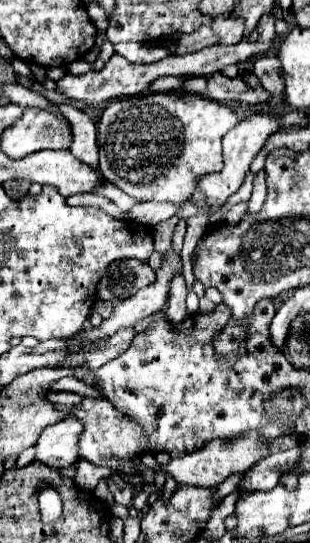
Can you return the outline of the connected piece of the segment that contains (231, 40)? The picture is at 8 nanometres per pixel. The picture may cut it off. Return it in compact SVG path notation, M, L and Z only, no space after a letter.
M218 16L212 20L212 32L218 36L218 44L224 44L224 46L238 44L244 34L244 24L240 18L234 20L230 16L228 18Z

